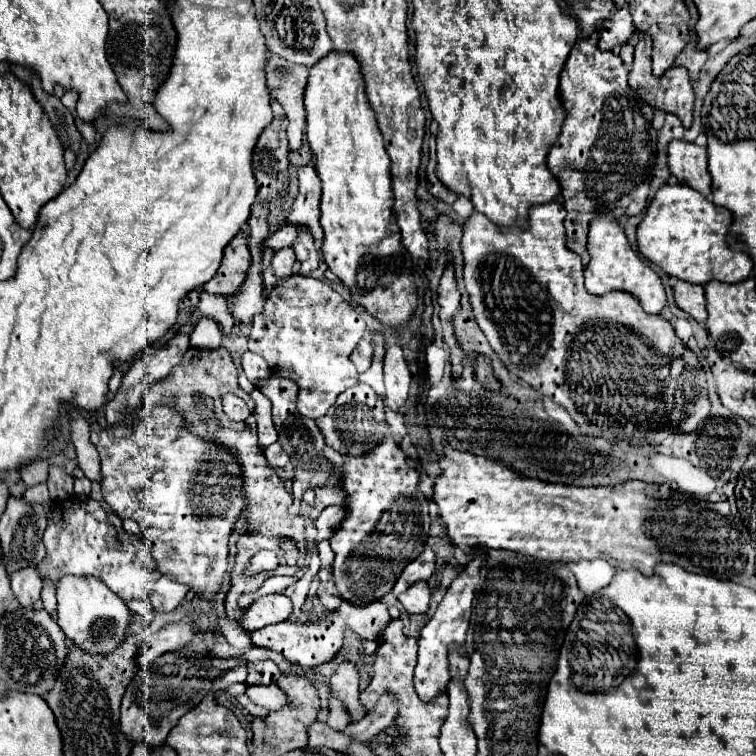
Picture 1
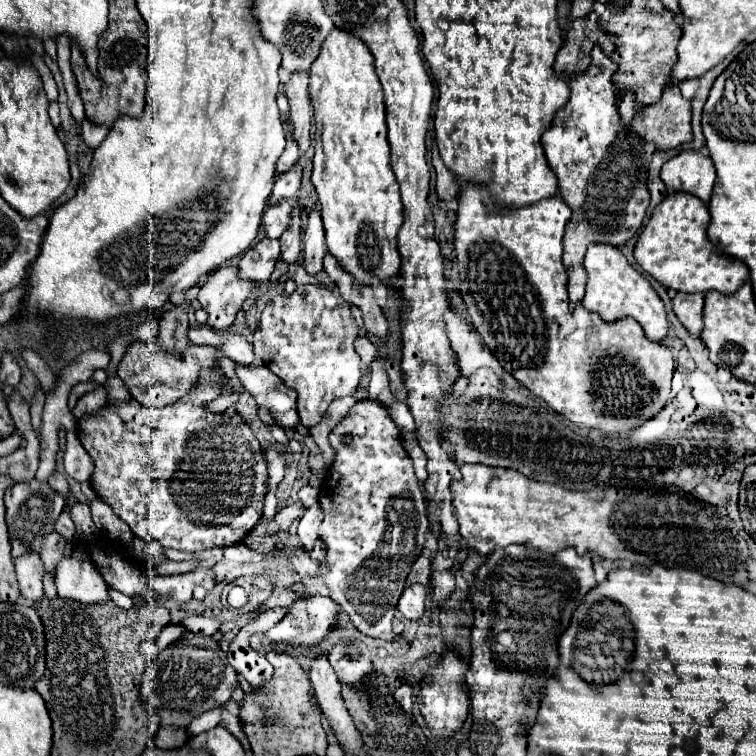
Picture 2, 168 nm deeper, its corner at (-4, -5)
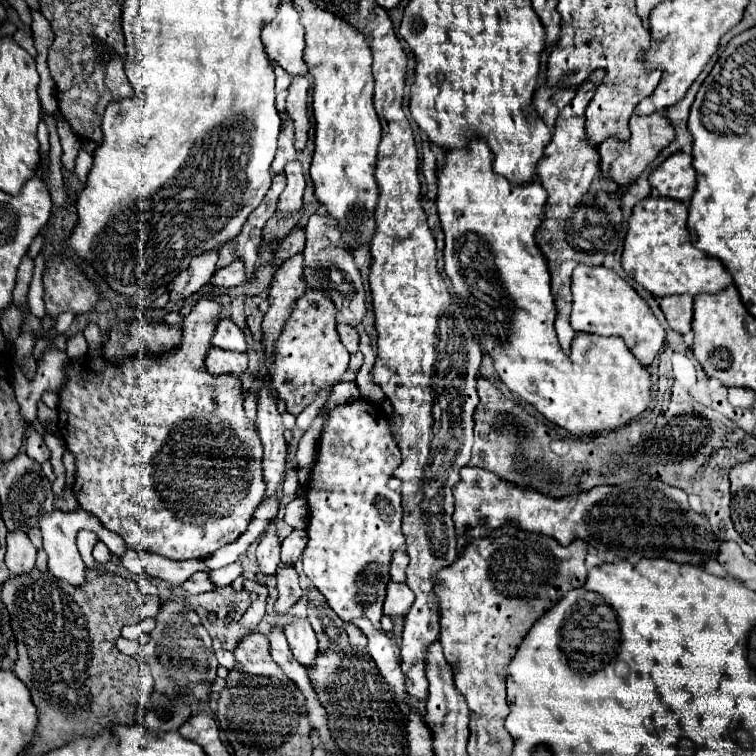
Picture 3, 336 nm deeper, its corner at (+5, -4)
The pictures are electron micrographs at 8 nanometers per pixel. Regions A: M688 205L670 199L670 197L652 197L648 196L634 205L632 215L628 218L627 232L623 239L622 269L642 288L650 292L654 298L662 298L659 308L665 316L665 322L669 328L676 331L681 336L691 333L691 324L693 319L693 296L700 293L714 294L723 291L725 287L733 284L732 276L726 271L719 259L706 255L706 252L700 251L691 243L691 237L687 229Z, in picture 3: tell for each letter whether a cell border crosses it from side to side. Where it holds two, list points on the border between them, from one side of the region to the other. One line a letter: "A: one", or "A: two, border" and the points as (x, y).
A: two, border (693, 295), (678, 293), (669, 294), (662, 298)

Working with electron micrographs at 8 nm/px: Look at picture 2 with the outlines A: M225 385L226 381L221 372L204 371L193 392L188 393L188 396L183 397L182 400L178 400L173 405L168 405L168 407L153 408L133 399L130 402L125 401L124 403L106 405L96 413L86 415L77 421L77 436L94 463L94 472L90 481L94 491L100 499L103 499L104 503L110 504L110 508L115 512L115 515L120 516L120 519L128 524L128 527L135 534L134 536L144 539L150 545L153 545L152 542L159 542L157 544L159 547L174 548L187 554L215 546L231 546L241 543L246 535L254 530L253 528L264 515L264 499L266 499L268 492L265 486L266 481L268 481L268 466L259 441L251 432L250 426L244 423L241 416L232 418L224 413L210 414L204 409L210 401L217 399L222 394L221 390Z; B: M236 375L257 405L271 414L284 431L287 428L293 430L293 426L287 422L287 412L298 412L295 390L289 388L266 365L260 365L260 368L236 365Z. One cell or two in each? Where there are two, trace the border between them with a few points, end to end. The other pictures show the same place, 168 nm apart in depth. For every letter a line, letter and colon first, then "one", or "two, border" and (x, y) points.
A: one
B: one

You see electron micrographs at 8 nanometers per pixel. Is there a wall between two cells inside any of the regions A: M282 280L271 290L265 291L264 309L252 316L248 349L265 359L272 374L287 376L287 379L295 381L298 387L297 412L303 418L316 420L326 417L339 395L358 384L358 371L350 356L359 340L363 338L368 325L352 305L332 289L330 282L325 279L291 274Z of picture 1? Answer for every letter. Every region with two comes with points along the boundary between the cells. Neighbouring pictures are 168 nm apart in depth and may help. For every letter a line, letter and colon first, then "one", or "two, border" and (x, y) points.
A: one

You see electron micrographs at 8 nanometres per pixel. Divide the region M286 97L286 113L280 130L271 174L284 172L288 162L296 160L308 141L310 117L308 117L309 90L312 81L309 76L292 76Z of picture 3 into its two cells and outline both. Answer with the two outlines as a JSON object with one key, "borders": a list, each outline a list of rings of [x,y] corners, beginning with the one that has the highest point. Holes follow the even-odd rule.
{"borders":[[[[292,76],[286,97],[286,112],[293,119],[295,136],[294,147],[296,152],[302,152],[308,141],[310,117],[308,117],[309,90],[312,81],[309,76]]],[[[287,112],[284,113],[283,119],[277,140],[276,154],[271,166],[272,175],[284,172],[287,163],[293,162],[297,157],[296,148],[294,147],[295,128],[293,119],[290,118]]]]}

